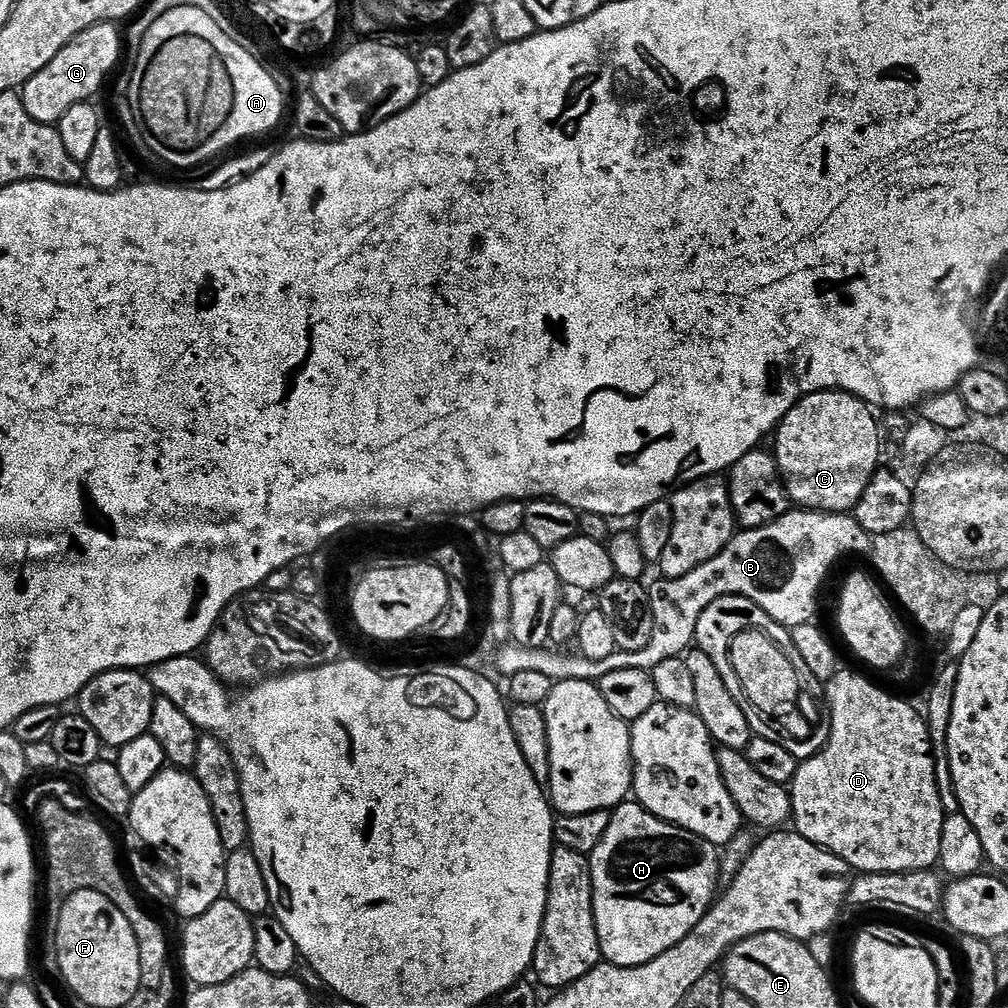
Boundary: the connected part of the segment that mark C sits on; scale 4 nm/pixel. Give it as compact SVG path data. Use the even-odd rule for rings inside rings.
M825 390L810 392L794 405L774 429L774 455L780 475L793 505L804 510L848 514L862 498L863 491L875 475L880 460L881 425L872 417L873 409L850 392Z

